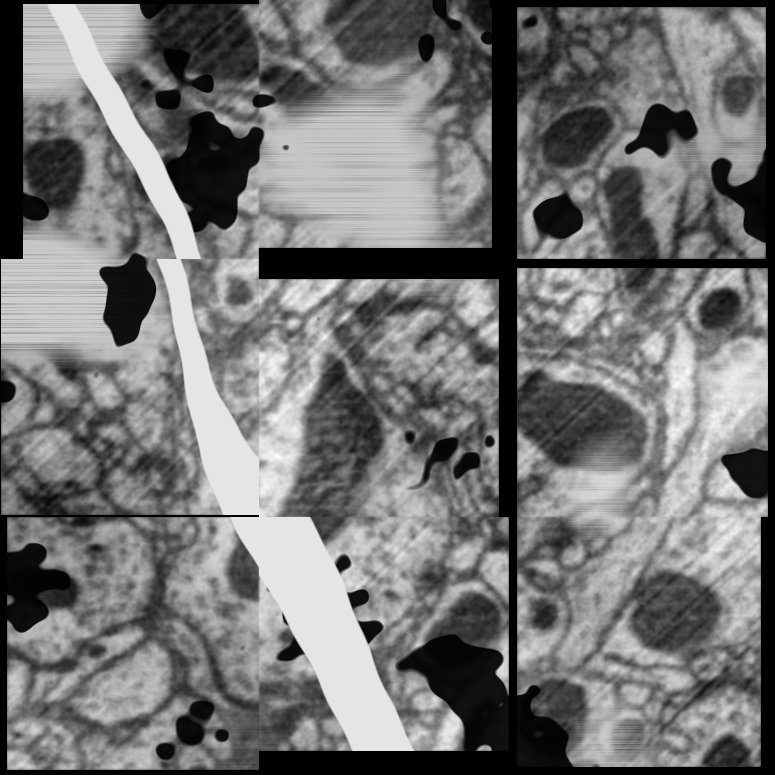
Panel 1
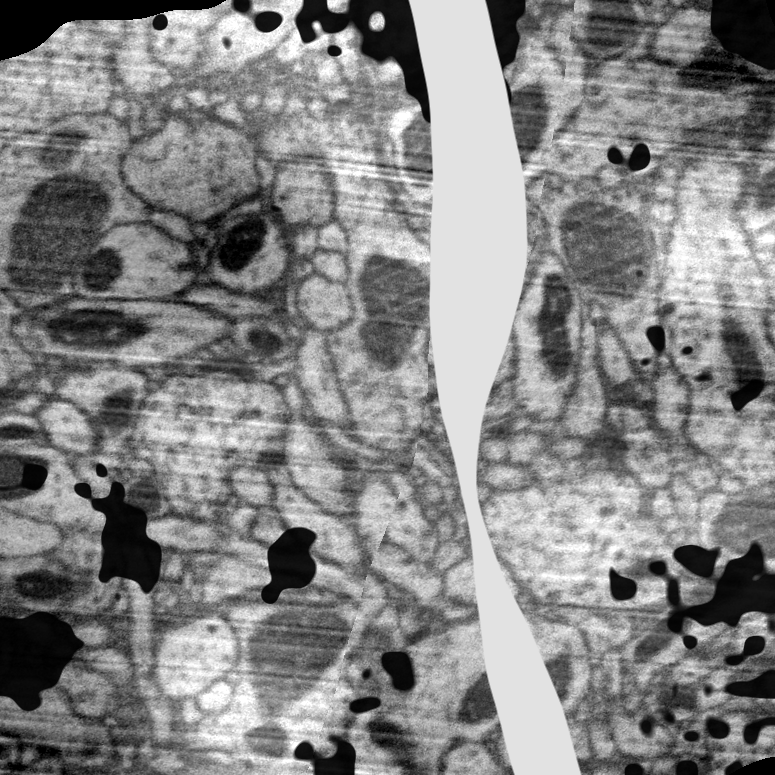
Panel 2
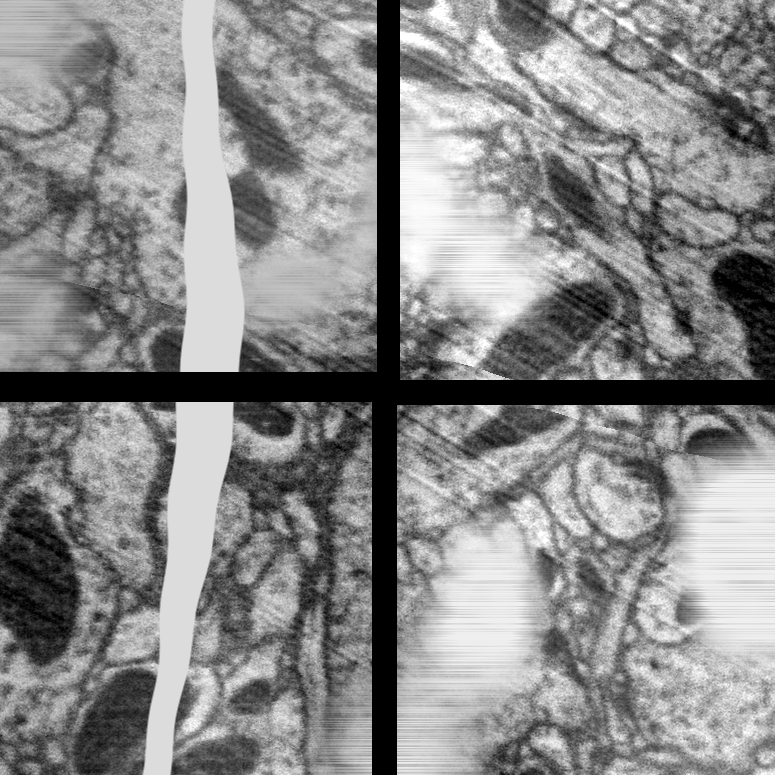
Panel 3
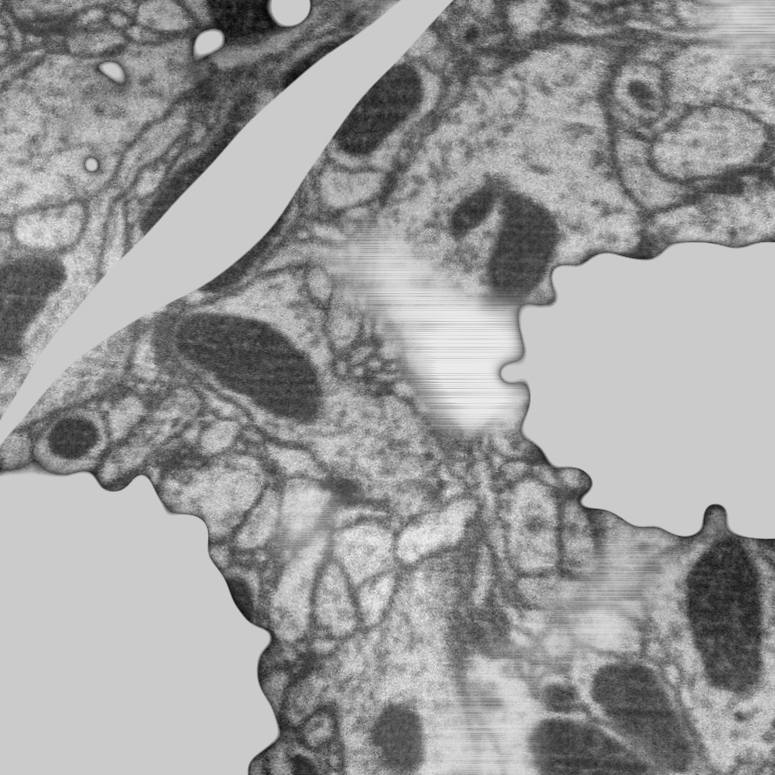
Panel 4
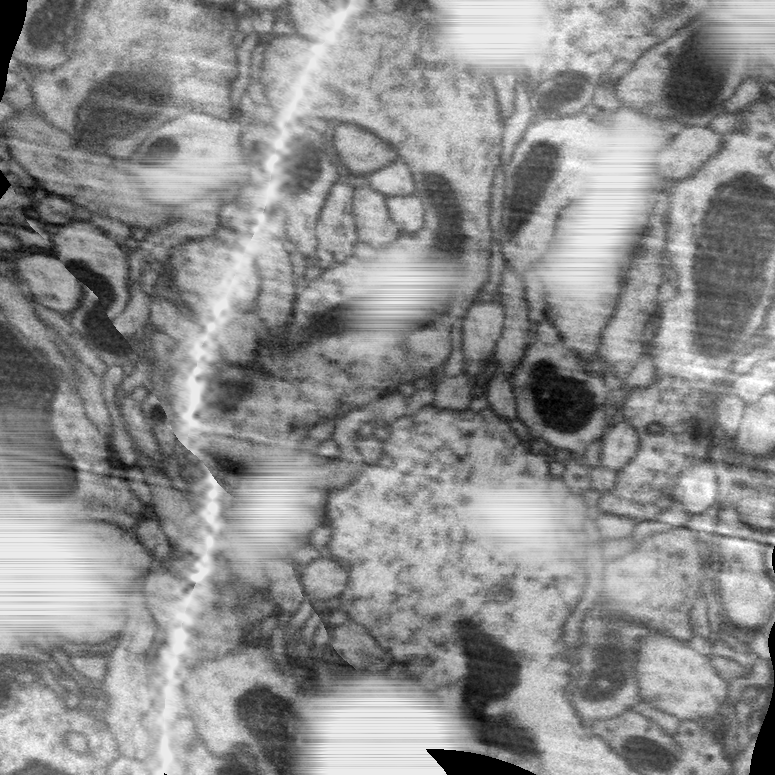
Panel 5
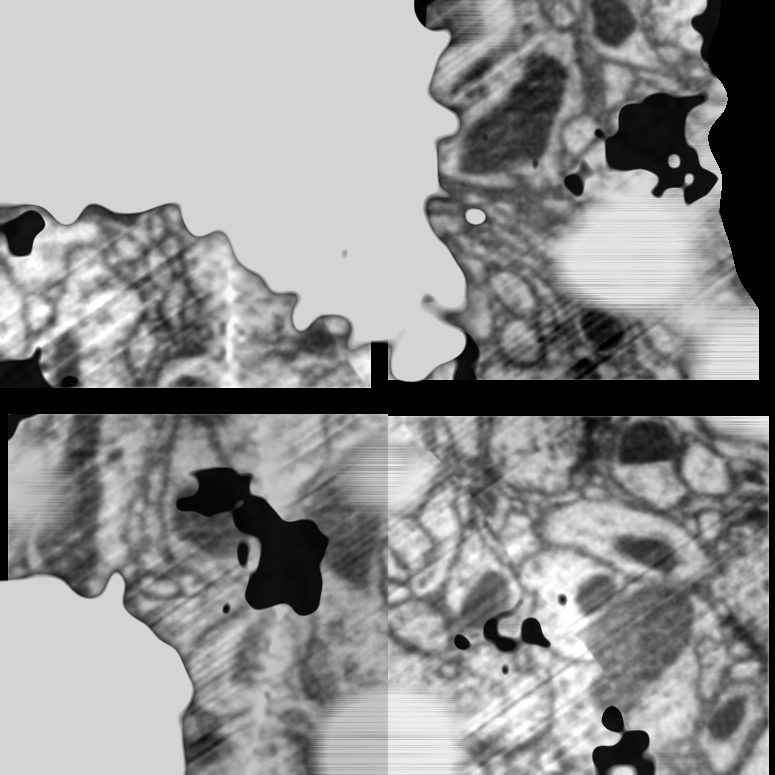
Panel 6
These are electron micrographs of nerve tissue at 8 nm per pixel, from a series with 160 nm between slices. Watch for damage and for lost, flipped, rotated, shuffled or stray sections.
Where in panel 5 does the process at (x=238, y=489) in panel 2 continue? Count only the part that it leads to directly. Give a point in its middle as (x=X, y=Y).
(x=164, y=316)

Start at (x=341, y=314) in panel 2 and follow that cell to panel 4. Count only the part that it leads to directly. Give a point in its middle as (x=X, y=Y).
(x=369, y=548)

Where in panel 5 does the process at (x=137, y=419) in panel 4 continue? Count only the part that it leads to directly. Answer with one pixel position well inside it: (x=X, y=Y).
(x=189, y=219)

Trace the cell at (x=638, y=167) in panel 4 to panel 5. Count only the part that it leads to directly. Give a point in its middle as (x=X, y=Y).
(x=653, y=585)

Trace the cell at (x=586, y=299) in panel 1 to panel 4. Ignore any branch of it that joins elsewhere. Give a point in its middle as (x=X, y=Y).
(x=217, y=437)

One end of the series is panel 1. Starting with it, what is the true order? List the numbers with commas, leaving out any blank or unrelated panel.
1, 4, 3, 5, 6, 2

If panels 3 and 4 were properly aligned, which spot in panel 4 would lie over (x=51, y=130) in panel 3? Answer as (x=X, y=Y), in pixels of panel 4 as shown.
(x=689, y=174)

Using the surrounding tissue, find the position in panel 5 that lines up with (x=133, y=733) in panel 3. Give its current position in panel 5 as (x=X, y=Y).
(x=665, y=64)

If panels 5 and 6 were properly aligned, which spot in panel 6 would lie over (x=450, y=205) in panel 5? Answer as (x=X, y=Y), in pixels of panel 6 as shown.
(x=353, y=575)

